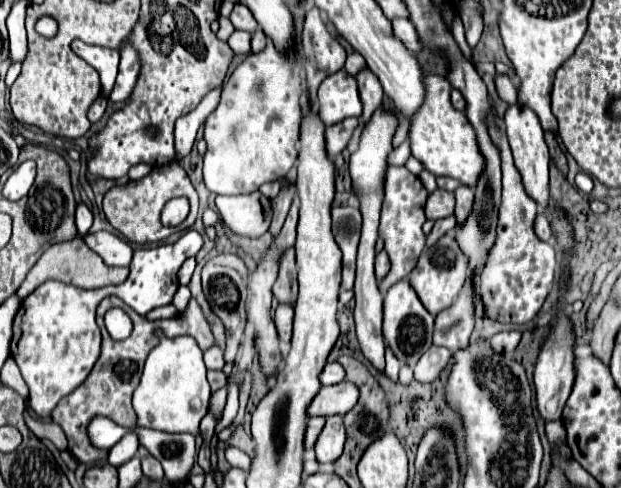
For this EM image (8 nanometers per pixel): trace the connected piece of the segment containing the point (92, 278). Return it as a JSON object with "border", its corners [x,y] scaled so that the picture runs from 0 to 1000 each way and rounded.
{"border":[[[118,488],[111,496],[92,496],[92,500],[79,504],[72,512],[72,520],[63,529],[63,537],[43,561],[43,570],[34,582],[34,590],[27,594],[27,602],[37,615],[40,607],[47,607],[60,586],[66,586],[76,574],[101,574],[105,582],[118,582],[124,590],[163,590],[163,586],[176,586],[176,582],[195,582],[205,570],[205,561],[208,561],[208,549],[169,545],[166,533],[159,529],[159,520],[153,520],[147,508],[140,508],[130,488]]]}

